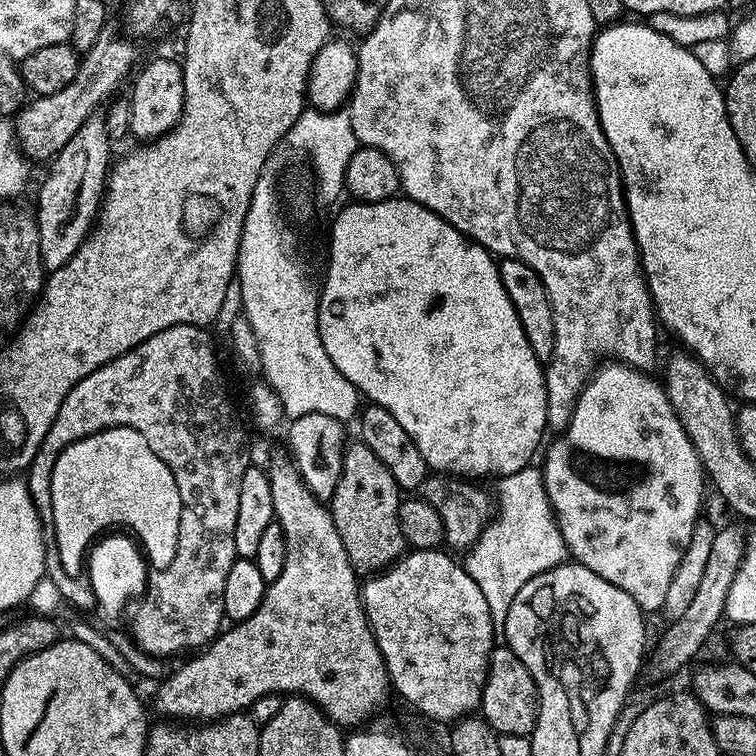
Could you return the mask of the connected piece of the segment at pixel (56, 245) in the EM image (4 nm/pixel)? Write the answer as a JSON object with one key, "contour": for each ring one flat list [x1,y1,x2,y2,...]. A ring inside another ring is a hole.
{"contour":[[94,114,90,118,86,118,86,122,82,122,82,126,78,126,78,134,74,134,74,138,70,138,70,142,66,142,66,146,62,146,60,153,52,157,47,165,48,173,45,174,44,181,40,184,34,215,38,226,40,257,48,272,54,272,62,266,66,266,66,262,70,262,70,258,74,258,74,254,82,246,82,242,88,239,102,207,110,165,114,160,112,148,114,148,114,141,108,133,107,119,103,115]]}

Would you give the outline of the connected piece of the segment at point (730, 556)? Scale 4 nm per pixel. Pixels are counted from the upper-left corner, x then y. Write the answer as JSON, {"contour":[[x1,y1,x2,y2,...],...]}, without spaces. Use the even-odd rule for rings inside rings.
{"contour":[[743,523,728,524,716,532,716,537,708,544,708,557,704,560,704,569,700,572,700,581,684,608,684,613,665,630,656,644,656,649,651,649,646,660,646,672,652,676,672,676,679,668,684,668,700,652,700,647,712,636,719,620,725,619,724,607,726,594,734,582,734,574,742,566,744,546,746,543,746,528]]}

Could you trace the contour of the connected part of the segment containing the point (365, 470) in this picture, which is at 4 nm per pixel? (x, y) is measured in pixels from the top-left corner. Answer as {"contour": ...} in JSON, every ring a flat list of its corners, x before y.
{"contour":[[363,442,349,443,342,458,342,474,338,478,338,490,334,490,330,501,330,511,334,518,334,526,338,526,338,534,342,537,342,546,346,546,346,554,352,567,360,574,375,574,385,571,395,564,406,552,404,531,400,525,400,502,402,490,394,482,390,470,382,466,382,462]]}

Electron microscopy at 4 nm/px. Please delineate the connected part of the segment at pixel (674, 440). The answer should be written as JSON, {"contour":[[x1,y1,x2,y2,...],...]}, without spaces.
{"contour":[[601,363,593,371,579,398,576,399,572,417,564,427,562,435,549,446,548,453,544,456,544,464,542,463,542,471,546,494,550,498,552,512,562,530,562,538,568,547,569,557,575,563,586,566,586,570,594,570,594,574,606,578,606,582,614,582,618,590,626,590,626,594,630,594,630,598,638,602,638,606,645,614,658,611,667,602,668,595,672,592,672,579,675,578,676,571,679,570,680,563,683,562,684,555,692,544,692,535,696,532,696,519,700,516,700,503,704,500,704,484,706,488,706,473,703,464,700,463,700,456,696,453,692,439,686,434,674,406,670,406,668,391,663,383,657,377,655,380,647,371,631,368,629,364]]}

